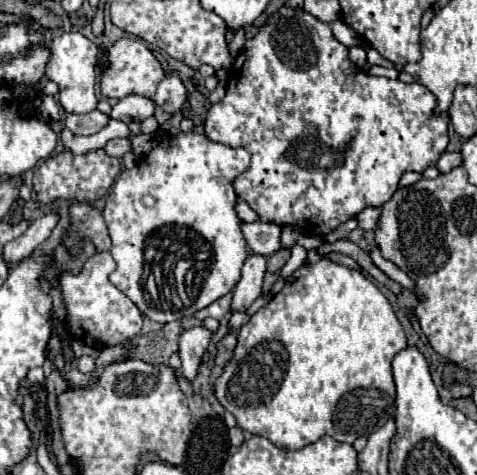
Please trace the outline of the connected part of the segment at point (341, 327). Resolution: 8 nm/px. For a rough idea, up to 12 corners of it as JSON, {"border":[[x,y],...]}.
{"border":[[327,258],[239,328],[249,434],[353,444],[395,414],[389,300]]}

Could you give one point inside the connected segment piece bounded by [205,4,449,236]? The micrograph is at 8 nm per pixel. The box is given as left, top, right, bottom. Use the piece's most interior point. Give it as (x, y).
(326, 139)

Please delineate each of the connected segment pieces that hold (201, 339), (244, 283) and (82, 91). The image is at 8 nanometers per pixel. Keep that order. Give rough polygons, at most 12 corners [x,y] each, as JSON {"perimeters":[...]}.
{"perimeters":[[[203,326],[185,330],[179,338],[181,374],[195,380],[211,332]],[[249,256],[233,288],[231,312],[261,296],[267,260]],[[81,32],[49,44],[47,78],[65,112],[97,108],[99,44]]]}

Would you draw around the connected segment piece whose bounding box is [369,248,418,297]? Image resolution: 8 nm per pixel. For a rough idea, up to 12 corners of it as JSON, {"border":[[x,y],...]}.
{"border":[[378,248],[369,255],[379,269],[418,296],[415,282]]}

